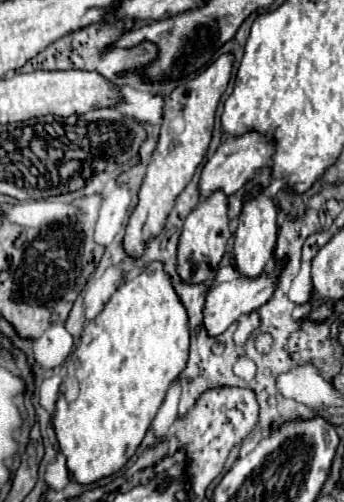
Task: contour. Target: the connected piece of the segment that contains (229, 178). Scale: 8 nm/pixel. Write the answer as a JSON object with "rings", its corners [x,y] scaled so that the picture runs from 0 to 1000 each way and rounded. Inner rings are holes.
{"rings":[[[718,265],[706,273],[660,273],[584,341],[578,392],[584,396],[613,392],[625,380],[648,380],[660,392],[683,388],[718,361],[730,361],[759,337],[782,329],[788,309],[794,309],[788,281],[759,265]]]}

